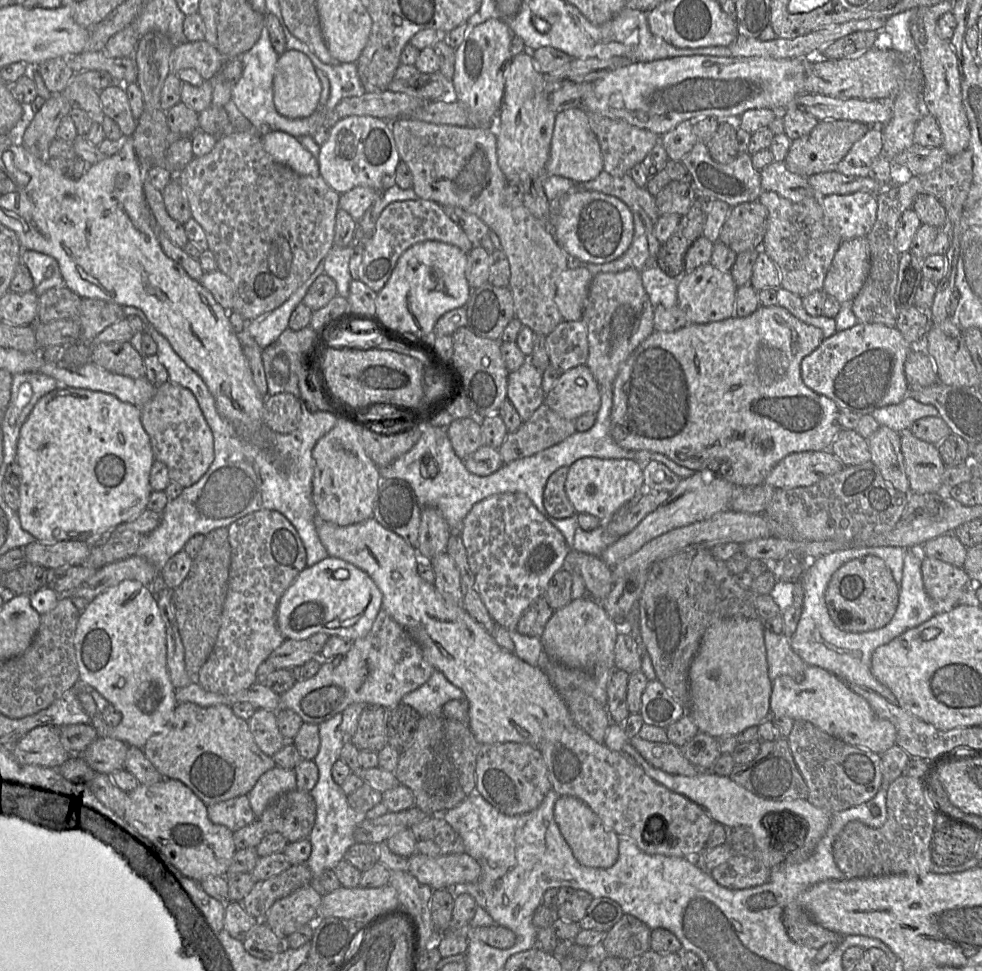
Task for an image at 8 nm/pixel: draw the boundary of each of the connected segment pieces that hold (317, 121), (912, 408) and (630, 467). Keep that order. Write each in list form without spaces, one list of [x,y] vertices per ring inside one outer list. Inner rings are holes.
[[[264,25],[260,37],[253,47],[240,56],[243,65],[242,75],[239,81],[231,88],[231,99],[238,110],[247,118],[259,135],[266,135],[271,131],[282,131],[299,138],[301,136],[312,136],[320,127],[332,126],[334,123],[326,123],[326,120],[334,119],[334,112],[324,110],[329,97],[330,82],[325,73],[315,67],[322,91],[316,111],[309,117],[300,119],[288,119],[280,115],[273,102],[273,76],[277,59],[280,55],[274,50],[268,29]]]
[[[908,394],[900,403],[876,409],[871,415],[880,426],[904,432],[910,430],[916,420],[939,416],[939,413],[934,406],[923,404]]]
[[[584,457],[569,466],[565,492],[576,514],[590,514],[602,521],[614,517],[616,512],[644,491],[643,465],[634,459],[601,459]]]

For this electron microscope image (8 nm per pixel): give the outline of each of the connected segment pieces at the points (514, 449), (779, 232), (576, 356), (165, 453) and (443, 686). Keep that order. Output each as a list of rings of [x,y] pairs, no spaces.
[[[543,403],[515,432],[508,432],[498,451],[506,464],[552,447],[575,432],[575,421],[560,417]]]
[[[762,191],[759,201],[768,210],[768,227],[761,250],[780,270],[781,288],[801,298],[823,290],[826,274],[842,243],[830,226],[818,197],[792,202],[775,192]]]
[[[581,319],[559,323],[546,336],[545,345],[550,365],[561,373],[588,360],[587,328]]]
[[[167,381],[156,387],[154,396],[141,408],[141,424],[150,438],[154,460],[164,463],[169,479],[183,488],[196,483],[214,459],[213,436],[194,395],[185,387]]]
[[[434,670],[429,680],[406,694],[401,703],[413,707],[420,715],[441,715],[446,702],[464,696],[462,690],[453,685],[441,671]]]

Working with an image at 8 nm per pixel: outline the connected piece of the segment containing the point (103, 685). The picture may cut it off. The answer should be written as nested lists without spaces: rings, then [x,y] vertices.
[[[123,580],[101,592],[81,611],[74,635],[79,683],[97,690],[122,716],[116,727],[106,724],[101,715],[91,719],[99,737],[118,739],[130,747],[143,749],[151,736],[168,724],[176,708],[176,688],[167,667],[166,628],[149,586],[136,580]]]

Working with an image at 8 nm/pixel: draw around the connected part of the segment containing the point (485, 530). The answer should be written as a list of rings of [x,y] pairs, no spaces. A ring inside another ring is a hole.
[[[519,492],[496,494],[474,504],[460,525],[460,537],[466,549],[468,563],[475,576],[476,587],[482,602],[496,624],[504,627],[507,630],[515,629],[515,626],[524,611],[536,599],[539,597],[544,597],[550,579],[557,571],[565,568],[565,558],[571,550],[571,548],[566,544],[565,538],[561,532],[537,510],[531,500],[525,494]]]

